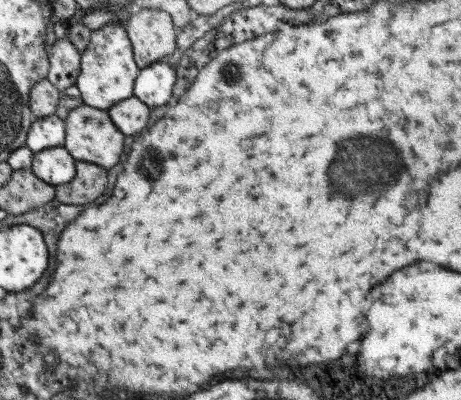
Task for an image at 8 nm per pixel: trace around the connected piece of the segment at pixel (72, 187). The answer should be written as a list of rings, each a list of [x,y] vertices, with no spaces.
[[[75,160],[76,176],[56,187],[55,198],[61,204],[88,204],[100,198],[108,186],[107,169],[98,164]]]

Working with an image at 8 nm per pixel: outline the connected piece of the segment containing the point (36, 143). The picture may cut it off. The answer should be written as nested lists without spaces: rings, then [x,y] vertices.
[[[52,114],[46,118],[35,118],[26,135],[25,145],[33,153],[52,147],[64,147],[65,136],[65,121]]]

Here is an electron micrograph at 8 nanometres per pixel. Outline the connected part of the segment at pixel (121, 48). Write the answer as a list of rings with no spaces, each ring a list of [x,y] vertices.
[[[112,21],[91,31],[90,42],[81,54],[81,70],[75,87],[79,89],[84,105],[107,111],[114,104],[134,97],[134,84],[139,72],[123,21]]]

